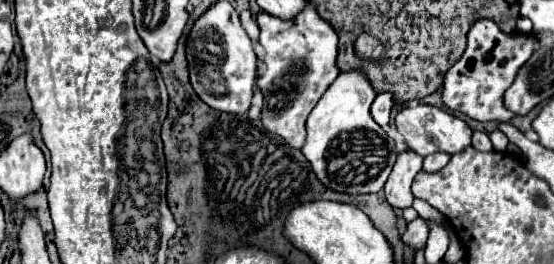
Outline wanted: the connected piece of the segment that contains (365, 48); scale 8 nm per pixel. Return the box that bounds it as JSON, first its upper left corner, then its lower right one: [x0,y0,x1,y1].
[354,34,382,56]

